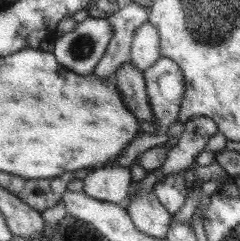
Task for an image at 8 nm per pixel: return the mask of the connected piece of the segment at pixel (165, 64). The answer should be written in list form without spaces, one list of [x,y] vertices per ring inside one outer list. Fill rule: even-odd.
[[[161,56],[144,71],[147,96],[152,108],[154,129],[167,131],[179,121],[179,111],[185,94],[186,84],[181,67],[171,59]]]

